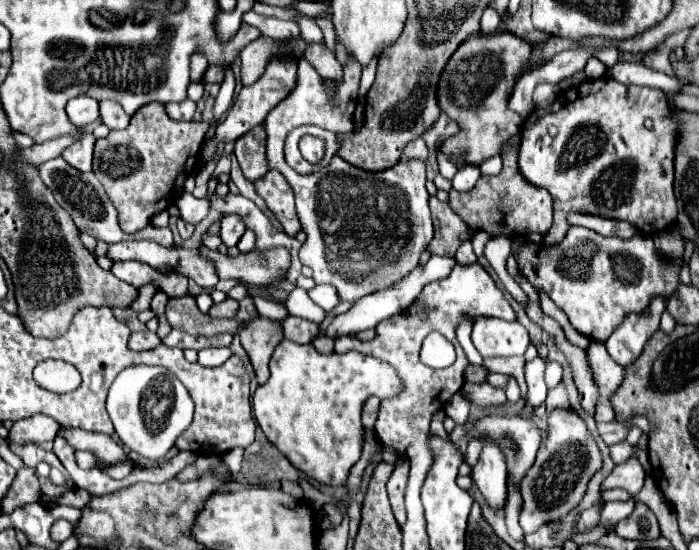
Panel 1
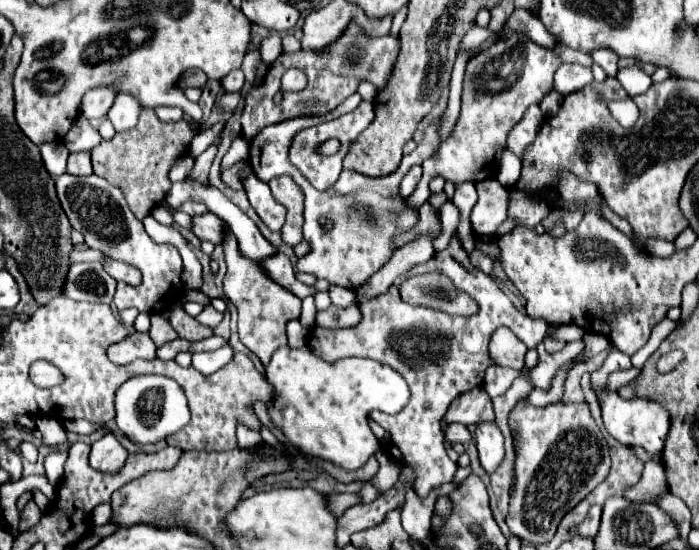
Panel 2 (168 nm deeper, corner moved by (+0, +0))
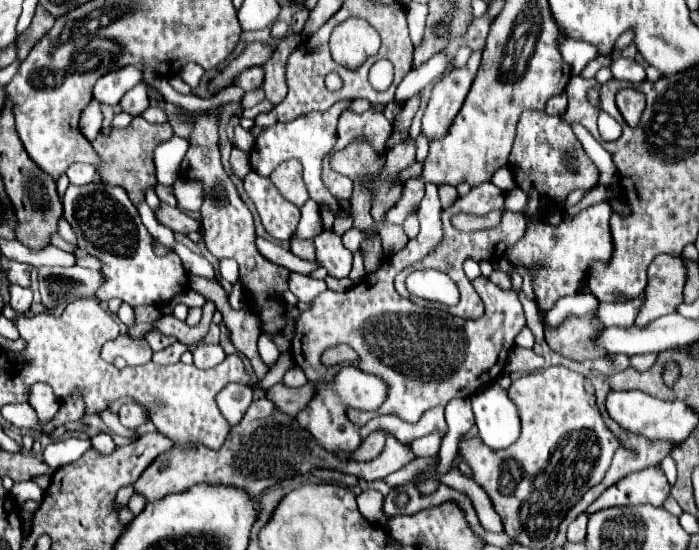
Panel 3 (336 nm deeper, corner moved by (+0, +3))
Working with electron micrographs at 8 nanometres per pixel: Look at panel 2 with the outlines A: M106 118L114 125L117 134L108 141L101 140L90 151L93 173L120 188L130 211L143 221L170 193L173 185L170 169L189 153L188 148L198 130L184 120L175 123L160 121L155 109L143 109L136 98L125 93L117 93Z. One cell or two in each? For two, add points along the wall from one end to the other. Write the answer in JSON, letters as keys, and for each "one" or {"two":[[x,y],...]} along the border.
{"A":{"two":[[143,109],[138,114],[137,121],[130,129],[116,132]]}}

